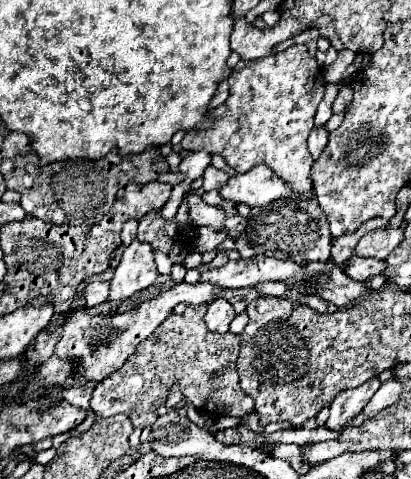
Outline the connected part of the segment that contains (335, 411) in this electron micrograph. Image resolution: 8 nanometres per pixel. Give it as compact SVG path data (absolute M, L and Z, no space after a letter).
M370 378L368 382L364 382L358 388L350 388L350 390L340 392L334 398L334 402L330 404L330 418L326 422L326 428L342 430L350 418L354 418L356 414L362 412L362 408L370 402L370 398L374 396L374 392L378 388L380 388L380 380Z

